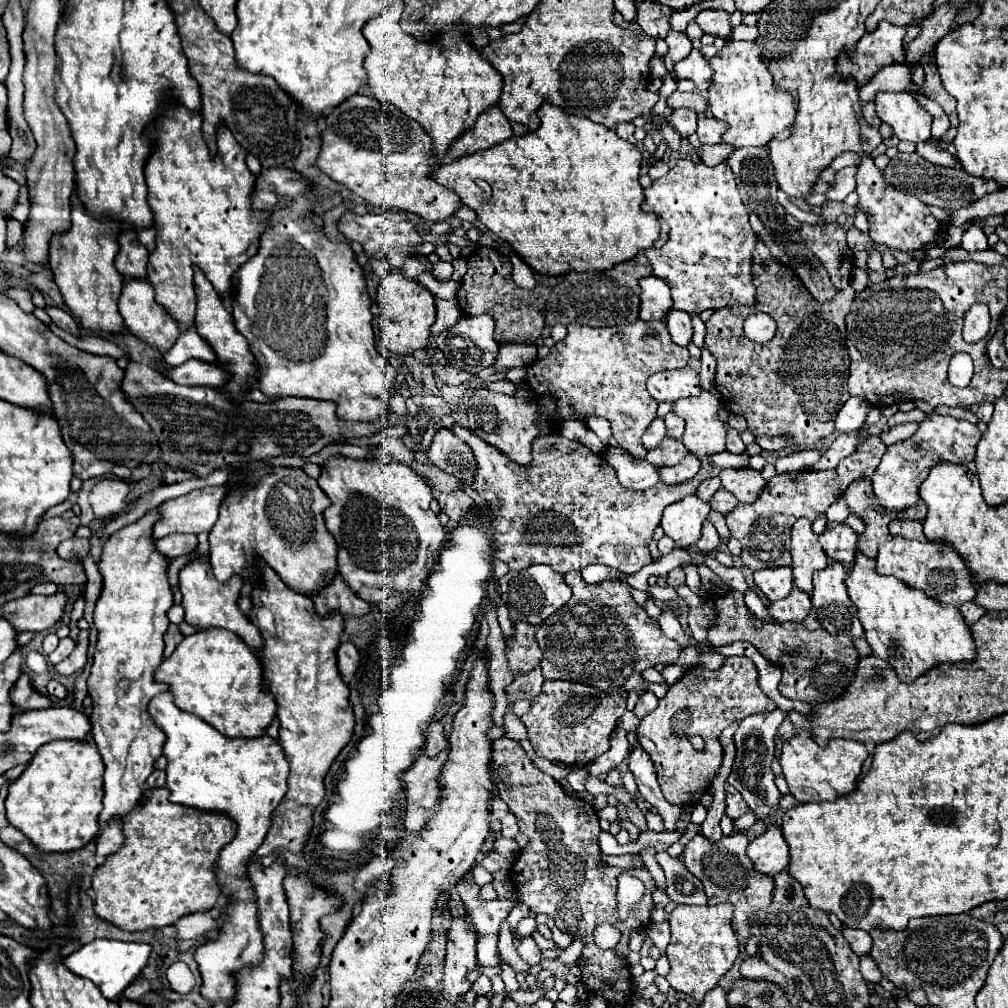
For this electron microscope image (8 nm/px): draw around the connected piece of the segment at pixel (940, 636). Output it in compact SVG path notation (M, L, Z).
M857 554L855 568L849 572L847 592L849 592L851 602L857 606L857 616L865 630L865 638L873 654L889 662L901 682L913 682L939 664L947 664L947 662L959 664L959 662L975 660L975 642L971 638L971 628L965 624L959 608L941 606L941 602L933 602L925 598L925 594L921 594L919 590L909 590L909 586L901 584L901 580L893 576L879 576L873 570L873 560L865 558L863 554Z

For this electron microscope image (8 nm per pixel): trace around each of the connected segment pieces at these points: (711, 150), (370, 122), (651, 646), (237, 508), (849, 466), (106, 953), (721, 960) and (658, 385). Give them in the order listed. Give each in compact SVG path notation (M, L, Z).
M717 144L717 146L699 146L695 148L695 154L701 158L703 164L707 166L717 166L721 162L725 162L735 148L731 148L729 144Z
M355 94L325 112L321 140L317 166L331 180L343 184L368 204L413 212L429 222L449 220L461 206L459 198L449 188L437 184L429 176L429 172L437 168L435 160L429 156L429 136L395 106Z
M579 572L567 574L565 584L573 590L571 600L537 626L537 642L543 650L543 676L547 680L571 680L597 690L621 688L625 680L657 664L675 664L681 646L667 638L629 594L629 586L615 580L599 584L583 582Z
M255 462L247 476L253 476L253 484L231 488L209 532L209 564L215 578L227 582L237 574L253 582L259 578L257 558L261 558L291 590L307 596L319 594L339 574L339 548L323 520L329 498L315 480L297 468L267 468L263 462Z
M879 436L865 438L857 450L843 458L835 470L823 470L823 472L791 472L791 474L777 474L773 476L757 502L753 506L735 506L733 512L725 516L727 528L733 538L741 542L741 560L749 570L763 570L763 568L779 568L791 564L789 554L789 538L791 538L791 526L799 518L808 518L813 522L819 514L823 514L843 492L845 488L863 478L871 476L875 466L881 462L881 456L885 454L887 446L881 442Z
M93 940L81 946L77 952L63 958L63 964L77 976L89 978L101 990L107 1000L115 1000L143 970L147 964L151 946L149 944L135 944L135 942L119 942L119 940Z
M675 906L669 916L671 942L665 952L671 964L667 974L671 988L703 1002L703 996L719 984L719 978L729 972L739 956L739 940L731 928L731 916L733 906Z
M689 366L681 370L667 370L653 374L647 380L647 390L655 402L675 402L679 398L701 394L701 386L697 378L699 378L697 372L691 370Z

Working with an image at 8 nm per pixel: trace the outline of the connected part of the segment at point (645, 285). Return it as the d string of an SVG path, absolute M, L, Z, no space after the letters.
M641 278L641 312L639 318L643 322L661 320L665 322L671 312L671 294L669 286L661 282L661 278Z

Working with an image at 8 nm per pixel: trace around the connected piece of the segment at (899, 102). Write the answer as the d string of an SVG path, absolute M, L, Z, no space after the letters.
M877 92L877 116L893 128L899 140L925 142L931 136L931 114L911 92Z

